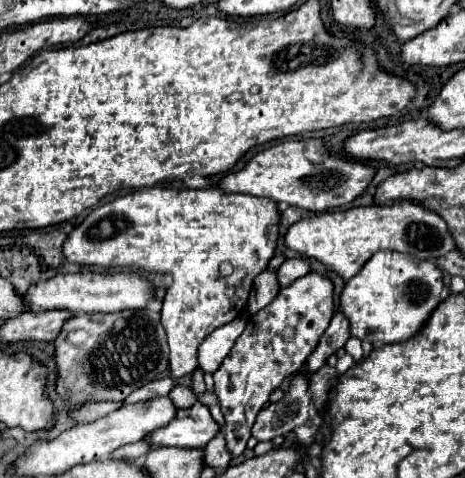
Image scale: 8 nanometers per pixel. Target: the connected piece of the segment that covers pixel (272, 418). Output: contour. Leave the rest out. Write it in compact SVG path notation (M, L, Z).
M297 375L283 395L281 401L267 405L251 429L251 435L257 441L271 441L277 435L293 431L297 425L309 419L309 395L307 381L303 375Z

